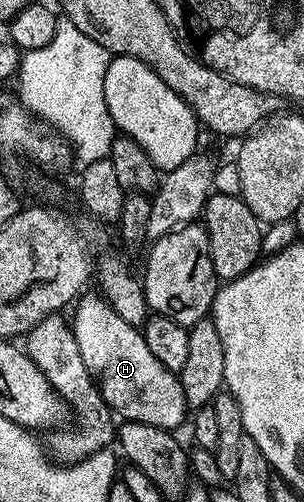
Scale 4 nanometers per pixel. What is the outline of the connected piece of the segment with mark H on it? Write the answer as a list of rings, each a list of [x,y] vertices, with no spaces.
[[[85,300],[77,305],[78,313],[72,319],[76,346],[110,411],[123,421],[178,430],[188,420],[188,405],[181,379],[160,366],[157,358],[152,358],[152,350],[148,350],[148,342],[144,342],[141,331],[124,322],[106,300]]]

